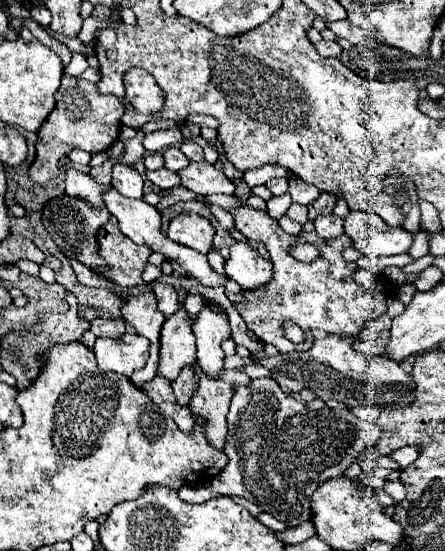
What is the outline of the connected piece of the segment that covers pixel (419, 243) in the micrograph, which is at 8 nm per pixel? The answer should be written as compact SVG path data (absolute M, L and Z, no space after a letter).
M419 231L415 237L413 237L413 245L409 247L407 252L414 260L416 260L416 254L423 254L423 252L429 252L429 235L427 231Z

